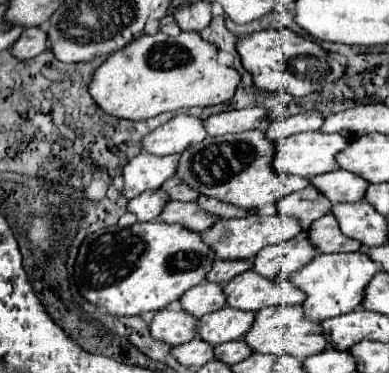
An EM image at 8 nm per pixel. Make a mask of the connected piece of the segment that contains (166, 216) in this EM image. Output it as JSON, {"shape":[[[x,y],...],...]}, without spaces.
{"shape":[[[169,201],[163,211],[157,217],[163,223],[177,223],[183,225],[189,231],[205,231],[205,227],[211,227],[215,217],[213,215],[205,215],[205,211],[201,211],[193,201],[191,203],[181,203],[181,201]]]}

